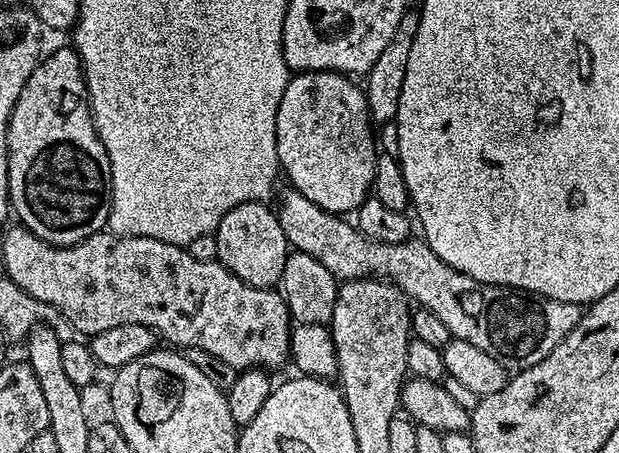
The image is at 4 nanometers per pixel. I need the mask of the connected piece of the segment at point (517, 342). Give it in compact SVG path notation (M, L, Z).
M291 189L285 191L285 195L280 199L278 214L282 233L286 233L288 238L289 248L322 261L322 265L326 265L326 269L330 269L330 273L334 273L337 280L382 279L394 284L399 291L403 291L408 296L409 300L416 302L417 299L420 302L417 304L423 310L436 314L444 322L446 329L450 329L453 339L470 341L474 349L482 349L482 353L490 353L490 357L494 357L498 365L508 368L509 372L525 371L538 365L538 361L546 361L546 357L550 357L552 350L572 332L574 325L578 325L582 314L579 303L532 298L510 287L479 283L474 281L474 277L466 273L458 273L458 269L446 265L446 261L442 261L434 253L434 249L430 249L430 245L423 237L410 237L405 243L382 243L375 239L367 239L360 232L359 227L349 220L349 224L347 223L347 218L324 211L306 197L302 197L302 193Z

